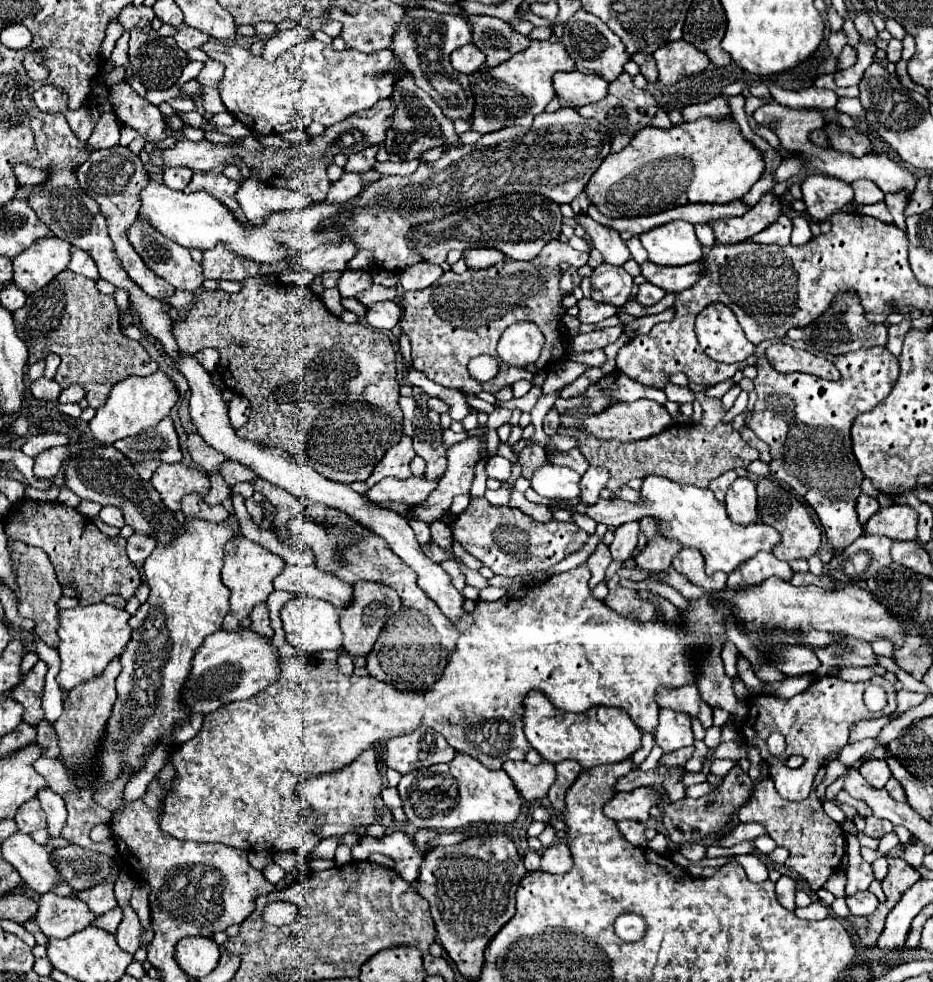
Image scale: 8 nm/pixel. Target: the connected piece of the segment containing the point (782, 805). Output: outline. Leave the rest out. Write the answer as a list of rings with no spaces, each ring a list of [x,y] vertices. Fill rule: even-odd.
[[[770,778],[760,780],[754,786],[754,798],[750,798],[750,802],[746,806],[742,806],[742,810],[738,812],[738,818],[740,818],[740,822],[758,822],[758,824],[766,826],[766,830],[774,838],[774,842],[778,846],[784,846],[790,852],[786,866],[794,868],[800,876],[804,876],[814,892],[820,890],[826,884],[826,880],[838,870],[838,866],[846,854],[844,832],[842,832],[840,824],[834,822],[824,812],[822,802],[818,800],[816,792],[812,792],[808,796],[808,800],[790,802],[778,794],[778,790]]]

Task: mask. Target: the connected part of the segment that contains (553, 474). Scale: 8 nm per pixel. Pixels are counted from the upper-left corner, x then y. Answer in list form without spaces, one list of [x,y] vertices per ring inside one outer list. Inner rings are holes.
[[[546,464],[542,470],[538,470],[538,474],[534,474],[530,486],[546,498],[568,502],[576,502],[580,498],[580,474],[572,468]]]

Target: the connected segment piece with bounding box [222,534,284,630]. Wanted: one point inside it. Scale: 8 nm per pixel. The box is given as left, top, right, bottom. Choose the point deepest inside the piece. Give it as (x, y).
(249, 572)

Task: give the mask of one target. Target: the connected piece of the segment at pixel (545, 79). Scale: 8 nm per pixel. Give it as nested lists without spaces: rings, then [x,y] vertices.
[[[532,40],[532,44],[514,54],[510,60],[502,62],[492,70],[476,70],[470,74],[470,86],[474,90],[474,130],[480,134],[494,132],[506,126],[530,126],[532,118],[544,110],[544,106],[556,96],[552,86],[552,76],[556,72],[574,70],[574,60],[568,56],[562,44],[552,44],[550,40]]]

